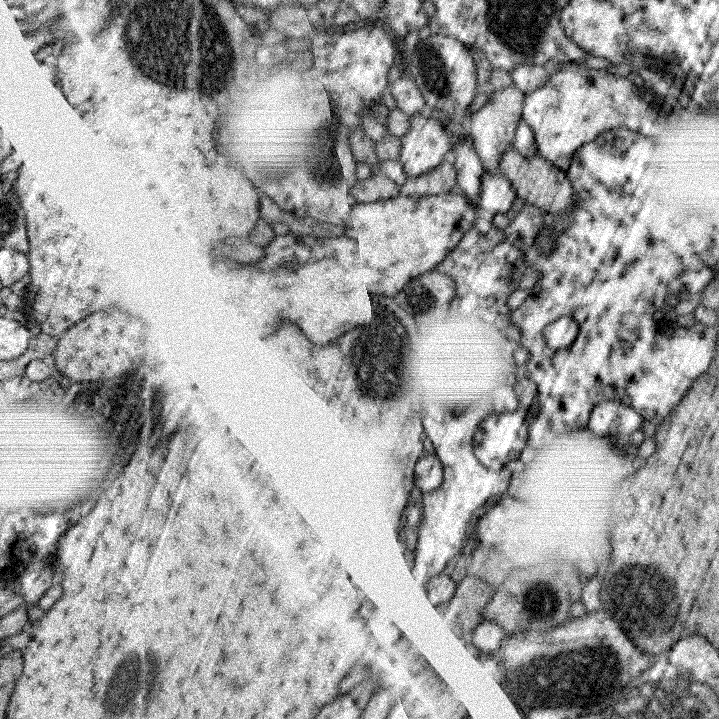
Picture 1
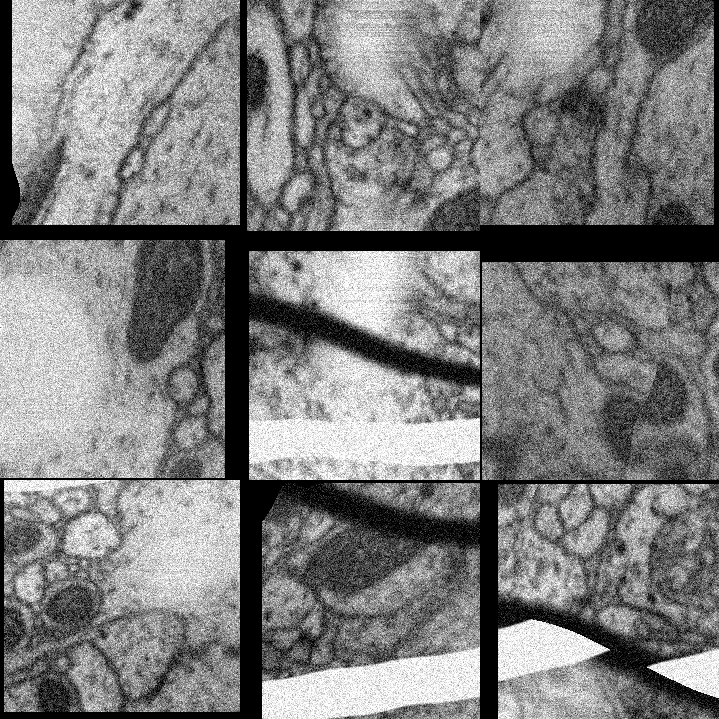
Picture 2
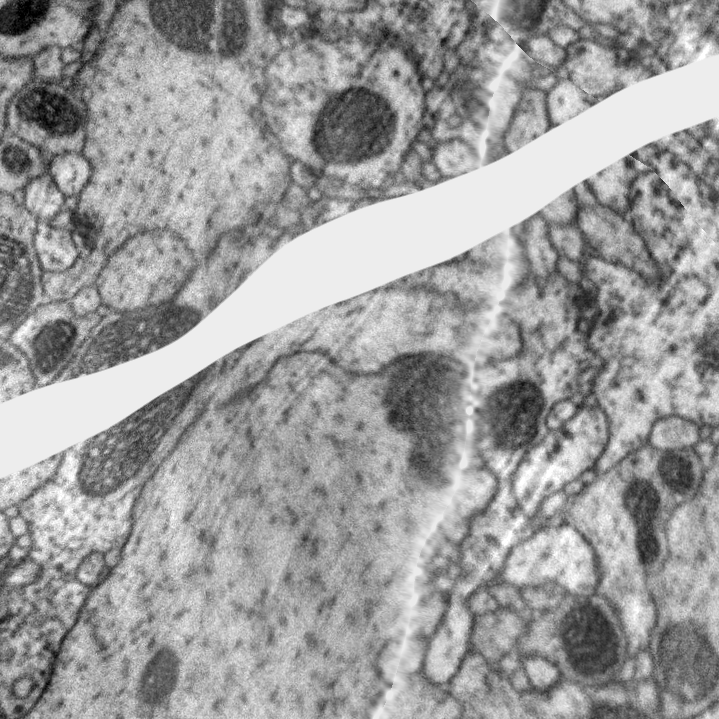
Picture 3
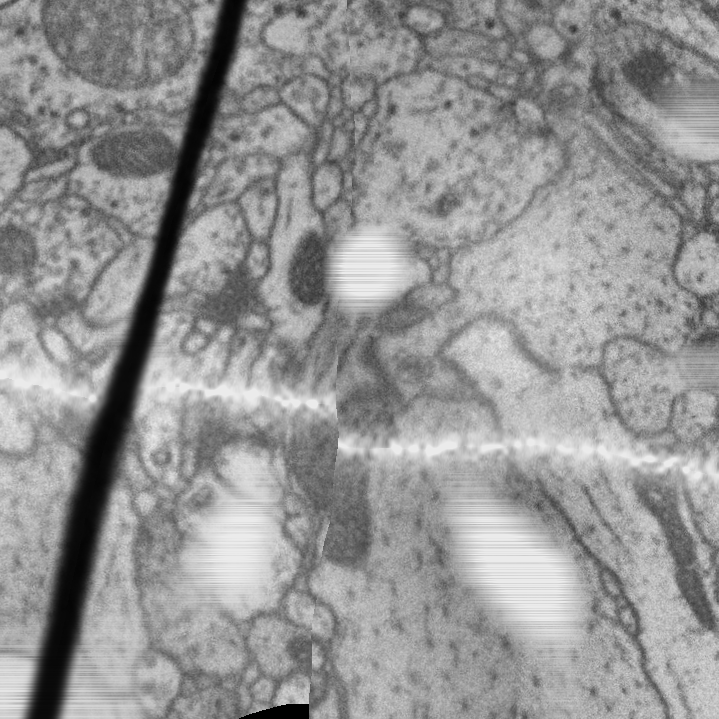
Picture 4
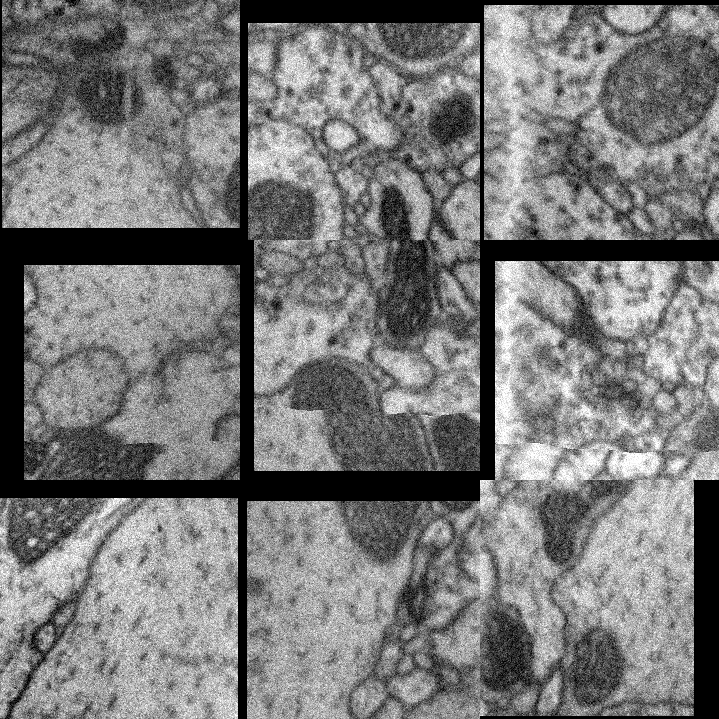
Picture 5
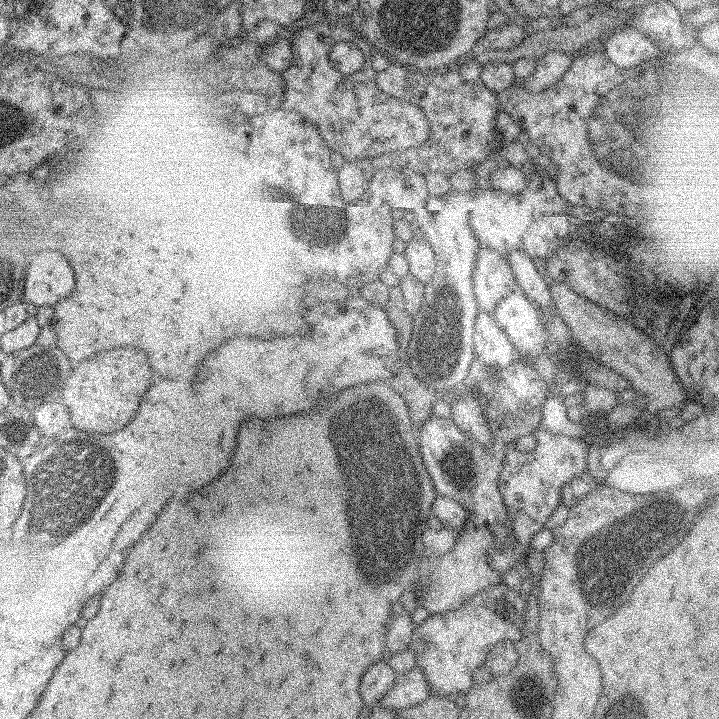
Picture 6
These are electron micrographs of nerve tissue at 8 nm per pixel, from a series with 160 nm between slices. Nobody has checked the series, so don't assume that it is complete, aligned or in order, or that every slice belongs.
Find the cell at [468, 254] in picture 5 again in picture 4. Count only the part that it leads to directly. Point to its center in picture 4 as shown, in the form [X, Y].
[257, 203]

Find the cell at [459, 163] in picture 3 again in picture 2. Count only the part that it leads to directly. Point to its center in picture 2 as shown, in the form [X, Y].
[503, 704]

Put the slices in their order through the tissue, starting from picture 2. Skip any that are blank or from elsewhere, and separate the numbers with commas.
2, 4, 6, 5, 3, 1

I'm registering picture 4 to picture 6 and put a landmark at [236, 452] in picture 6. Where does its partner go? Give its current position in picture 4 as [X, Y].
[500, 421]

